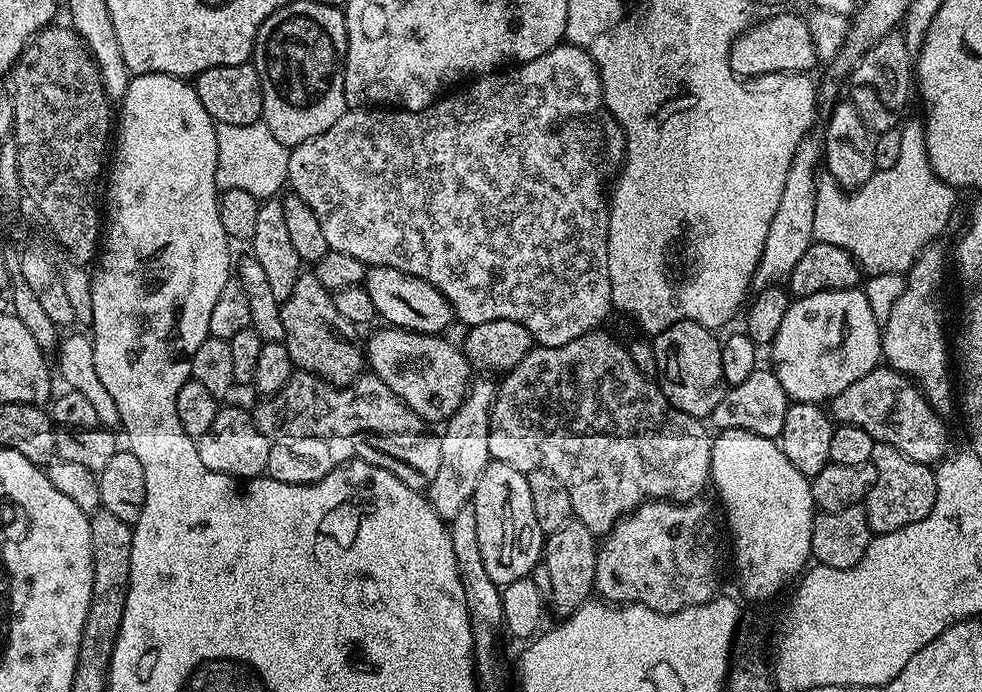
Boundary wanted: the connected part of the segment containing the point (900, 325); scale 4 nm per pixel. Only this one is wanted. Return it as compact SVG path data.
M933 242L921 252L920 257L912 263L912 267L906 273L904 289L894 302L890 310L890 318L882 325L880 334L880 351L887 367L900 372L904 376L915 380L920 391L930 402L930 406L936 412L948 414L952 404L954 408L954 380L948 377L948 368L950 372L950 344L944 341L944 312L940 309L940 300L936 295L940 292L940 287L944 284L944 252L940 249L939 243Z

